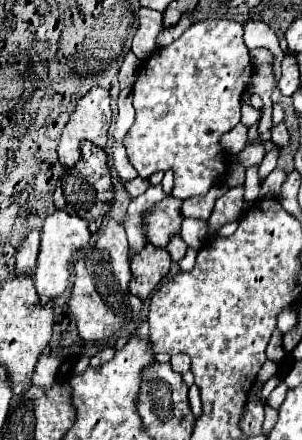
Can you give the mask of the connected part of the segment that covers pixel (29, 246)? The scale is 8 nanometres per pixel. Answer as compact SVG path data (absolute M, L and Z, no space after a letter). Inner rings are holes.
M34 228L22 240L20 250L16 254L16 272L34 274L34 258L38 256L38 238L40 238L40 230Z

